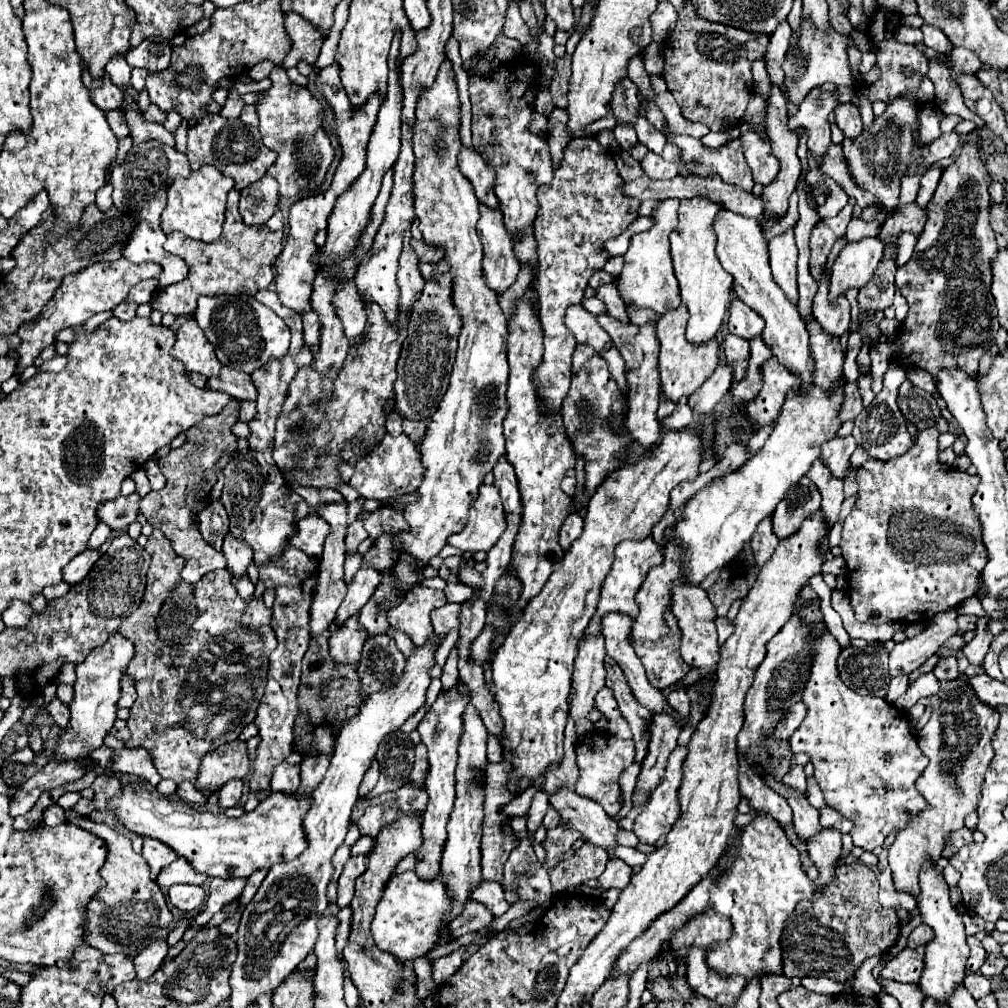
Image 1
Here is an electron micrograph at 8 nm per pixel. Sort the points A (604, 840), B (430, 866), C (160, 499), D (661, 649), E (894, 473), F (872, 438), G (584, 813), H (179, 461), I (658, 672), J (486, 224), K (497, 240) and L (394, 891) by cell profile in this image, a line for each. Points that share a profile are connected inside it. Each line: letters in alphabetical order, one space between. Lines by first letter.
A G
B
C H
D I
E
F
J K
L

